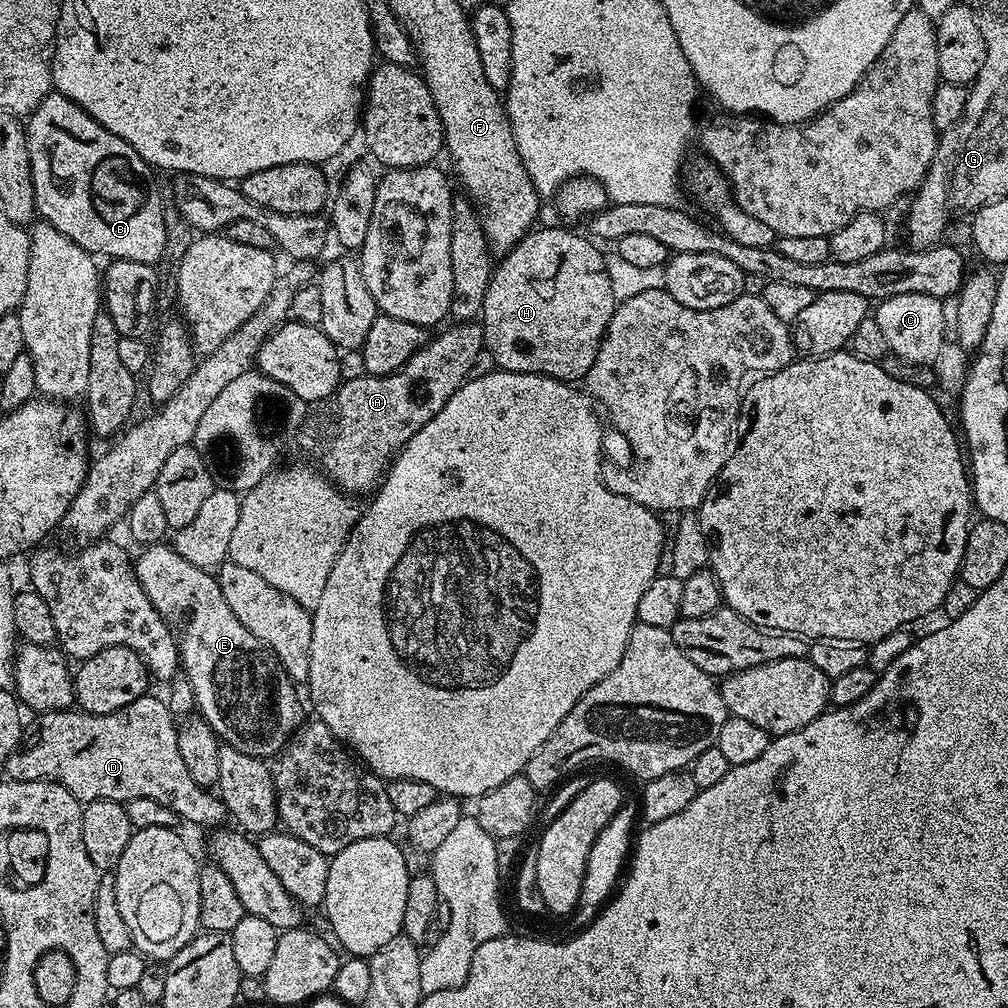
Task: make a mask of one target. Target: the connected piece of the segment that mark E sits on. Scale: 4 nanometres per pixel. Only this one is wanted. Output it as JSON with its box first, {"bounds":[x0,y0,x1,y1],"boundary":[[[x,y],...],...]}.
{"bounds":[134,542,306,758],"boundary":[[[164,542],[147,545],[141,551],[144,553],[135,557],[134,567],[142,590],[146,590],[146,598],[154,602],[161,614],[192,612],[184,629],[178,632],[178,647],[182,672],[188,675],[185,676],[186,682],[196,695],[195,707],[199,715],[204,717],[217,736],[236,750],[261,758],[275,757],[306,719],[300,696],[296,693],[297,685],[288,677],[268,646],[254,638],[254,634],[250,634],[250,630],[246,630],[246,626],[234,618],[234,610],[230,610],[230,606],[226,606],[226,598],[222,598],[219,579],[211,571],[194,566],[194,562],[186,562],[186,558],[182,558],[175,547],[168,545],[167,548],[166,545]]]}

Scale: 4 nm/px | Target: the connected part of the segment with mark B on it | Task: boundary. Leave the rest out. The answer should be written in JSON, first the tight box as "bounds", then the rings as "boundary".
{"bounds":[26,90,168,266],"boundary":[[[55,90],[49,92],[48,97],[27,117],[26,135],[30,154],[30,174],[34,182],[34,202],[43,223],[54,226],[54,230],[62,230],[62,234],[66,234],[66,238],[70,238],[70,242],[78,242],[78,246],[82,246],[87,252],[91,252],[97,257],[108,256],[107,258],[112,260],[129,260],[153,266],[159,265],[159,260],[164,256],[164,247],[168,244],[168,224],[164,221],[164,204],[160,201],[159,190],[152,185],[153,169],[137,154],[134,146],[130,146],[125,140],[118,138],[118,134],[110,134],[110,130],[106,130],[106,126],[94,122],[94,118],[90,118],[90,114],[86,114],[86,110],[82,110],[82,106],[78,106],[73,100]]]}

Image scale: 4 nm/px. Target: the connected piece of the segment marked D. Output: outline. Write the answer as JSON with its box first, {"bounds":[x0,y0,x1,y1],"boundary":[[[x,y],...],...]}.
{"bounds":[2,694,229,826],"boundary":[[[145,694],[140,696],[134,702],[130,702],[130,706],[122,706],[122,710],[114,710],[110,714],[90,714],[79,710],[65,710],[63,712],[41,712],[35,717],[36,721],[32,725],[27,725],[26,731],[23,733],[20,746],[13,750],[10,758],[6,758],[6,762],[2,765],[3,775],[10,780],[53,780],[55,784],[62,785],[66,790],[70,790],[70,794],[74,794],[76,799],[81,802],[90,800],[119,800],[121,802],[129,802],[134,799],[153,799],[154,802],[160,803],[164,807],[168,807],[174,812],[181,821],[189,820],[192,824],[216,824],[212,826],[220,826],[223,820],[229,819],[228,808],[221,802],[219,795],[213,794],[209,789],[198,786],[198,782],[194,782],[194,778],[190,778],[190,770],[186,770],[186,765],[182,762],[182,754],[178,751],[178,734],[176,733],[178,724],[169,710],[167,703],[153,694]]]}

